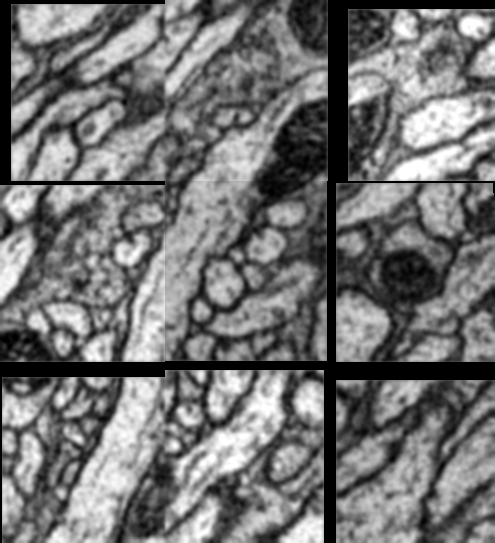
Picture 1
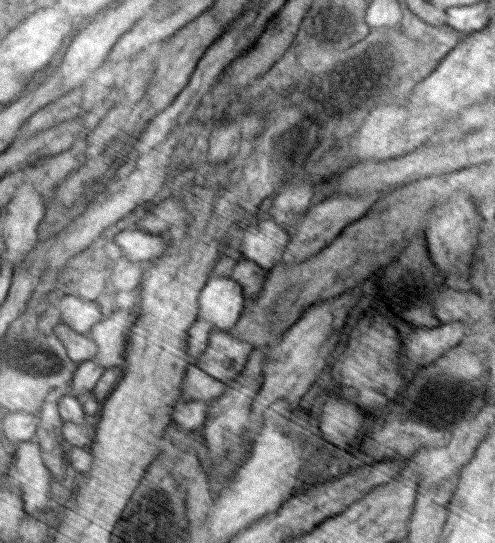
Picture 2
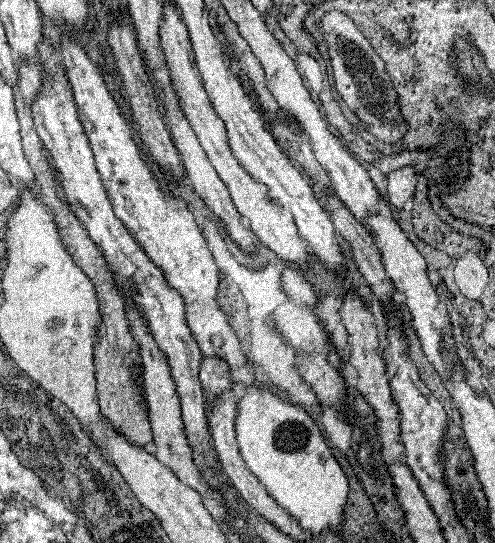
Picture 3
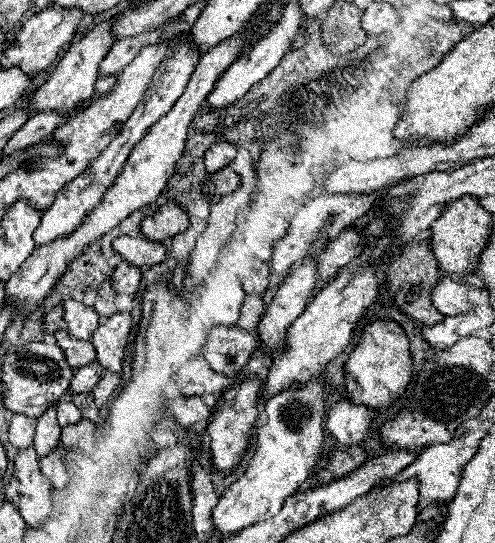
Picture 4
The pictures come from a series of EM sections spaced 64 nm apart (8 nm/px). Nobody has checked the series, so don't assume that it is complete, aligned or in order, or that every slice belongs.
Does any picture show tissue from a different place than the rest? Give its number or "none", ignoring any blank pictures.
3

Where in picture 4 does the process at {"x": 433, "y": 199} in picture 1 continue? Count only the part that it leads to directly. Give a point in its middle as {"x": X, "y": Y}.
{"x": 459, "y": 236}

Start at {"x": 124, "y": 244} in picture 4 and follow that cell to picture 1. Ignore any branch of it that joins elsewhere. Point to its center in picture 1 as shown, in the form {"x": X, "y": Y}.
{"x": 127, "y": 253}

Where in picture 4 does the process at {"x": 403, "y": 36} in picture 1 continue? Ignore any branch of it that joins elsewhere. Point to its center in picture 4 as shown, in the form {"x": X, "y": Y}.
{"x": 380, "y": 17}

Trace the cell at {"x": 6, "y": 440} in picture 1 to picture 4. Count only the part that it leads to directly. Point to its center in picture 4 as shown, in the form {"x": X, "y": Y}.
{"x": 22, "y": 429}

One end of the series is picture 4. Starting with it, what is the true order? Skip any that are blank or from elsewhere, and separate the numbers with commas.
4, 2, 1

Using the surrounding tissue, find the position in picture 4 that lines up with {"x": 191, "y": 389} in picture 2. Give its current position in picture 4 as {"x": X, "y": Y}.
{"x": 193, "y": 382}

